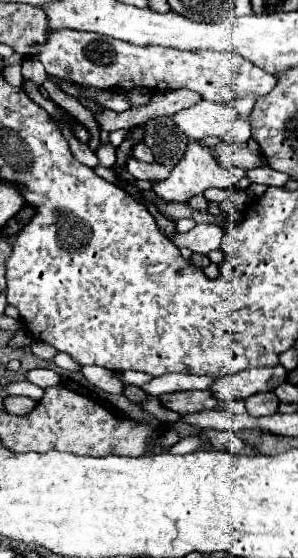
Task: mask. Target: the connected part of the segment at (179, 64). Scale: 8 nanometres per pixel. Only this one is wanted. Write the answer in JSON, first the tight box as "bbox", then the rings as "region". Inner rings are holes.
{"bbox":[38,29,276,103],"region":[[[70,29],[50,33],[38,57],[46,67],[46,73],[58,79],[68,79],[84,89],[190,89],[208,101],[232,103],[232,99],[246,95],[268,95],[276,85],[274,75],[230,51],[180,51],[170,47],[132,45],[118,39],[106,39],[106,35]]]}

